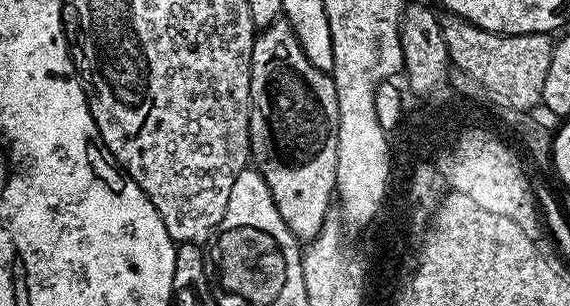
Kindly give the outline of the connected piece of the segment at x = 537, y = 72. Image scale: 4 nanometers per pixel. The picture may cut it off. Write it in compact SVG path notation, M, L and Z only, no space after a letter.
M445 16L440 22L442 37L446 41L449 62L467 75L482 83L484 91L501 97L504 103L518 109L530 110L543 102L542 87L546 83L546 71L550 71L550 55L553 38L547 33L527 33L526 35L502 35L491 33L461 17Z

